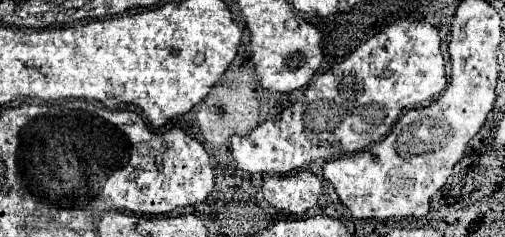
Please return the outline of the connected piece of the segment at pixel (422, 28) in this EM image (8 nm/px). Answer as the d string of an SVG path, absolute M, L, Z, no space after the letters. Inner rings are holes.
M398 20L360 44L338 66L320 74L310 84L310 104L296 102L272 120L256 126L248 136L234 140L234 162L240 170L250 174L286 174L304 168L320 158L334 160L338 156L364 150L366 146L384 138L404 110L422 106L424 102L436 98L444 88L446 76L438 30L426 22Z

